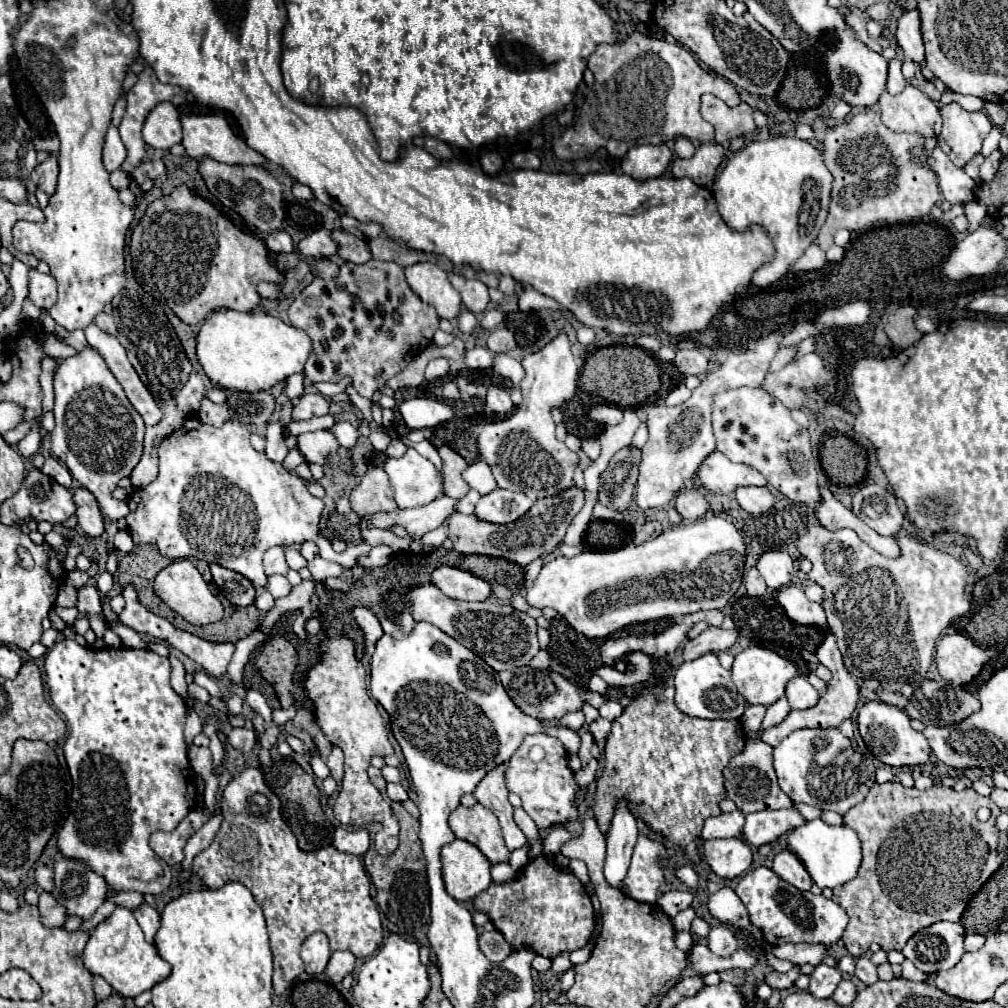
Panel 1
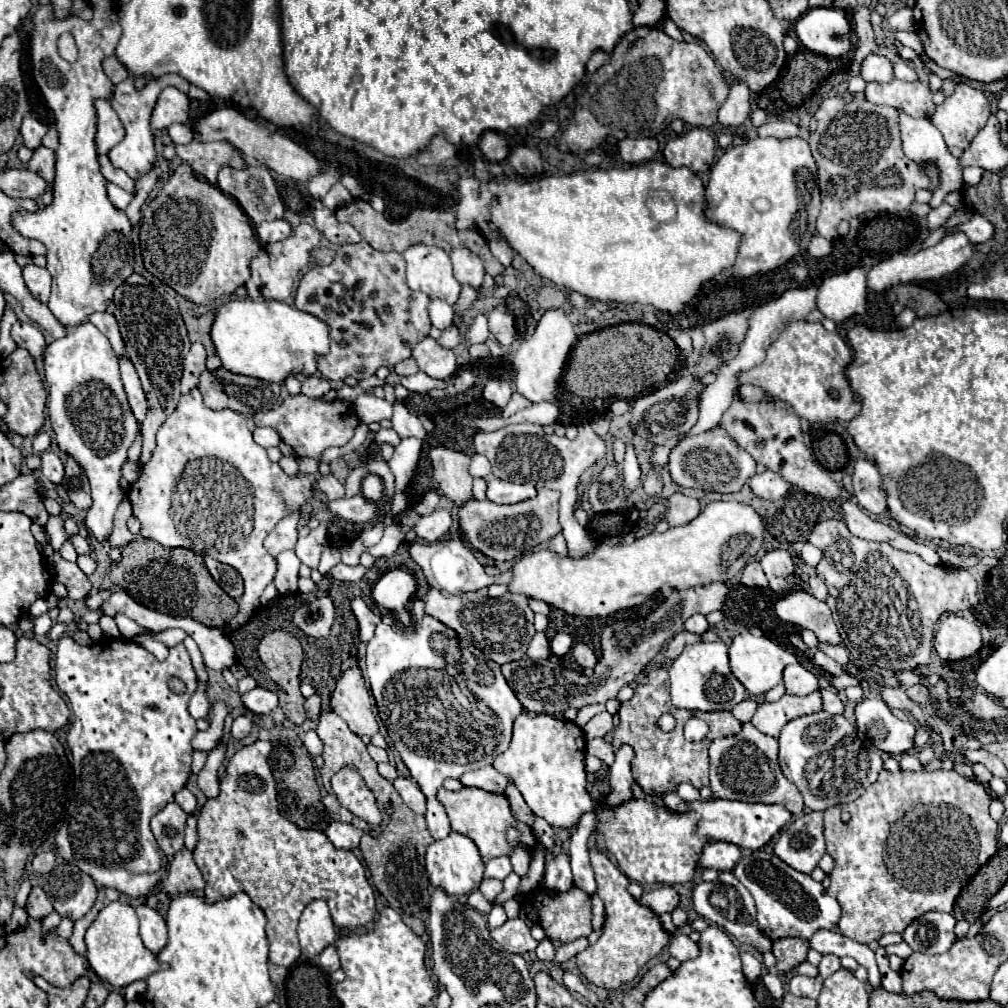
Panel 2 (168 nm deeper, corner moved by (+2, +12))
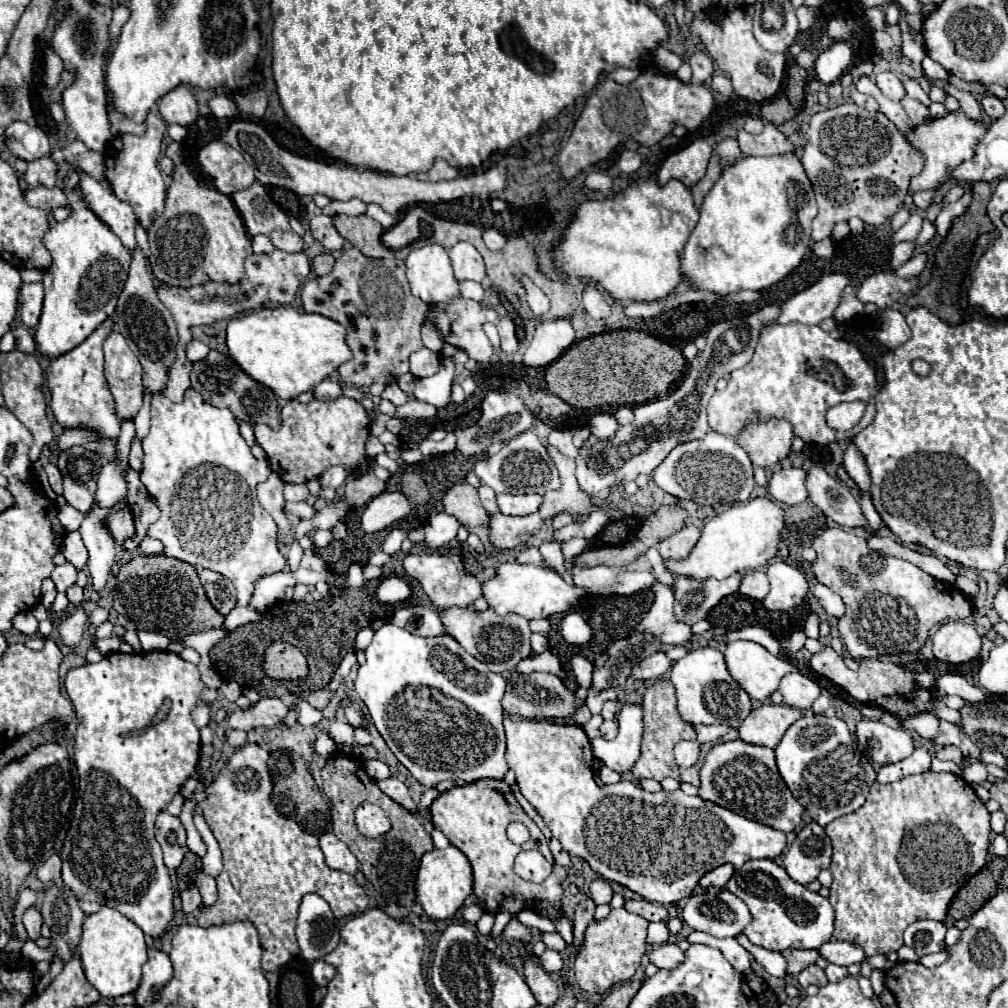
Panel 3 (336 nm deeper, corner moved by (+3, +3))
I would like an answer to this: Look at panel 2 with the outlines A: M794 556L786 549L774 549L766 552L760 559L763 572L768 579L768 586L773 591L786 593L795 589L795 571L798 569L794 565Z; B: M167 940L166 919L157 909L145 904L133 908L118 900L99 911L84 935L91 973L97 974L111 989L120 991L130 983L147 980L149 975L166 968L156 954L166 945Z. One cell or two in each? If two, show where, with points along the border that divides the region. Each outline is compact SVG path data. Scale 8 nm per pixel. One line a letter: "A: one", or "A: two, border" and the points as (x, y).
A: one
B: two, border (135, 908), (134, 911), (139, 922), (140, 938), (155, 954)

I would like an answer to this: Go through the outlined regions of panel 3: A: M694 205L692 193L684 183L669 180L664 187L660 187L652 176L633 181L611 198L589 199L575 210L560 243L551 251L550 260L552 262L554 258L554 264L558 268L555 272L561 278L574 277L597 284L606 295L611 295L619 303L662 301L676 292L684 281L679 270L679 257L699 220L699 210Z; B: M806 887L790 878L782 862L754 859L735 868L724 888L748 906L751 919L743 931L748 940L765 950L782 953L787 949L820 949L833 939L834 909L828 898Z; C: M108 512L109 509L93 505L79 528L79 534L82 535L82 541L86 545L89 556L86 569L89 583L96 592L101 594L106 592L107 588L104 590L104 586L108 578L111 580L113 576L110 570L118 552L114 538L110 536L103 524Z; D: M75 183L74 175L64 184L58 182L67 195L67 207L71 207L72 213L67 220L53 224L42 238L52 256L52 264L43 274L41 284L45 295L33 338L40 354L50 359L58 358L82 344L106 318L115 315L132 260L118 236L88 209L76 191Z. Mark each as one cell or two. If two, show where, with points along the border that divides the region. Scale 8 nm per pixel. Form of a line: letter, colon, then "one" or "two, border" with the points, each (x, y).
A: one
B: one
C: one
D: one

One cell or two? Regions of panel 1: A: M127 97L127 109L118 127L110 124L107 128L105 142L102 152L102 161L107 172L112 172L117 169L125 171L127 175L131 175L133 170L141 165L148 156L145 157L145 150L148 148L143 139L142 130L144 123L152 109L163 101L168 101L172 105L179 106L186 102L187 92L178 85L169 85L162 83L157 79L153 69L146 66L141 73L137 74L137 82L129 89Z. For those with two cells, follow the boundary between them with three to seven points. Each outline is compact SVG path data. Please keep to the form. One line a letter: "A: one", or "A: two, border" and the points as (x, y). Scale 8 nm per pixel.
A: two, border (118, 127), (120, 139), (126, 148), (125, 158), (120, 163), (120, 167)

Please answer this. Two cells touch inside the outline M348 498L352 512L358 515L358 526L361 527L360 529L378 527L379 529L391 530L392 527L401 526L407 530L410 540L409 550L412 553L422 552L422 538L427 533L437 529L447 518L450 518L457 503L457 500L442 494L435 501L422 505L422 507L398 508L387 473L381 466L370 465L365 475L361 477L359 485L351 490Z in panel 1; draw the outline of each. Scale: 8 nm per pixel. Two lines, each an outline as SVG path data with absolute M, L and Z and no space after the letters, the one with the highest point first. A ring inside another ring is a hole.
M370 466L359 485L351 490L349 501L352 512L361 517L373 513L393 512L398 509L387 473L381 466Z
M442 494L435 501L422 507L398 508L393 512L373 513L367 518L358 516L358 526L361 527L360 529L378 527L387 530L401 526L407 530L410 552L420 553L422 552L422 538L450 518L456 503L457 500Z

